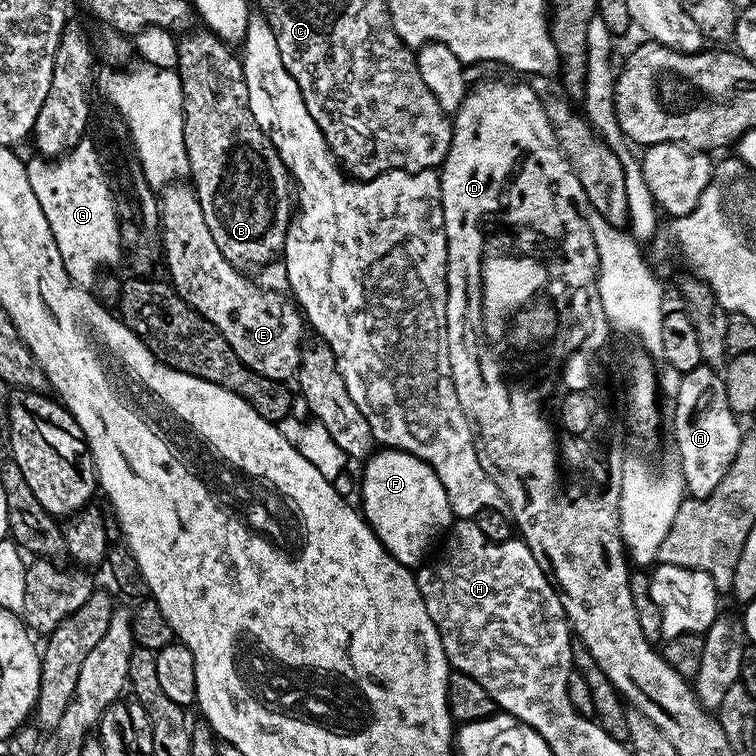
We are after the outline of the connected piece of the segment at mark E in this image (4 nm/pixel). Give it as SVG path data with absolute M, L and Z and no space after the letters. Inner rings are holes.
M169 182L159 189L158 203L160 205L159 243L164 248L164 264L168 267L167 279L177 294L202 314L206 322L210 322L230 342L230 350L238 354L238 358L250 370L262 374L266 378L291 381L300 368L302 349L300 343L306 333L306 320L299 307L287 295L279 291L269 291L257 283L251 284L244 278L245 273L233 266L218 250L218 242L214 242L214 234L210 234L210 226L206 226L206 218L202 218L202 206L196 197L196 189L188 182Z

